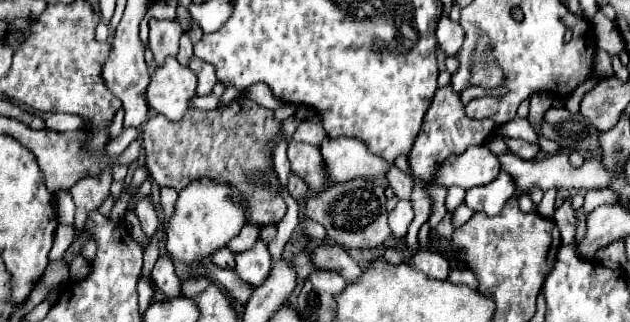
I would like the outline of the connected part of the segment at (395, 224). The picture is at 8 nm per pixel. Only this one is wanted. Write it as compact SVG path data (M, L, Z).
M399 201L397 207L389 213L389 227L395 237L403 237L411 221L413 221L413 209L409 201Z

